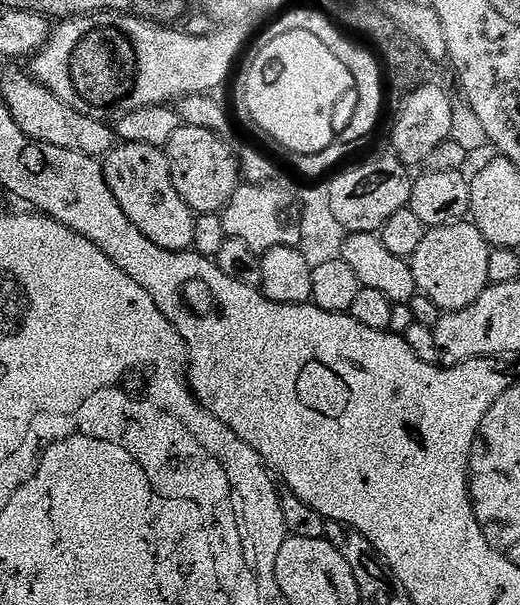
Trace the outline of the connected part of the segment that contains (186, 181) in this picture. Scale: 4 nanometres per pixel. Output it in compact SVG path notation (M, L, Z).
M183 124L176 128L172 140L168 140L164 147L168 172L172 172L172 184L176 184L180 200L184 200L195 215L217 214L225 210L239 188L240 163L235 147L230 147L226 141L214 130Z

